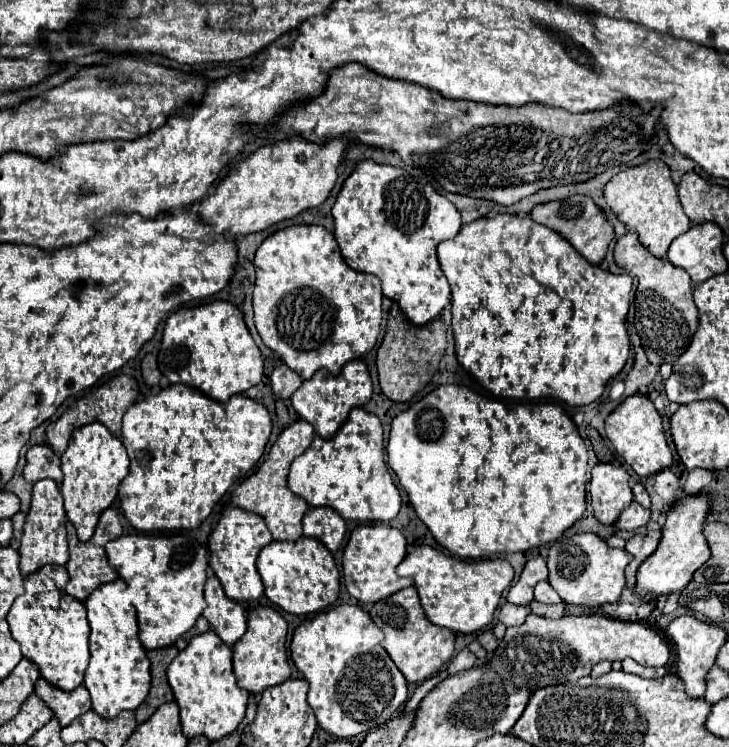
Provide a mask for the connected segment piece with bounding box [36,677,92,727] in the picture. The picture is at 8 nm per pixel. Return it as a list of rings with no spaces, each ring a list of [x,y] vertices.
[[[42,677],[36,681],[36,695],[54,711],[60,725],[70,725],[76,717],[90,711],[90,695],[84,685],[76,687],[74,691],[62,691],[50,683],[46,683]]]

